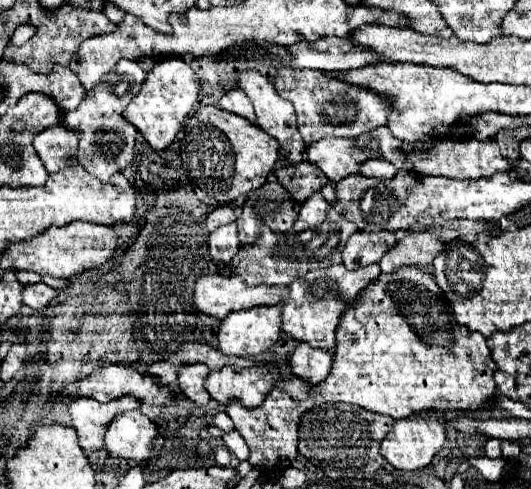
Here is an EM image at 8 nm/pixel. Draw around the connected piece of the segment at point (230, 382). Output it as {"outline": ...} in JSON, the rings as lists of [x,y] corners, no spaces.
{"outline":[[[260,363],[242,371],[222,367],[222,371],[210,371],[210,375],[206,377],[206,389],[210,397],[220,403],[236,397],[246,407],[258,407],[262,405],[264,397],[274,389],[278,379],[280,371],[270,363]]]}

